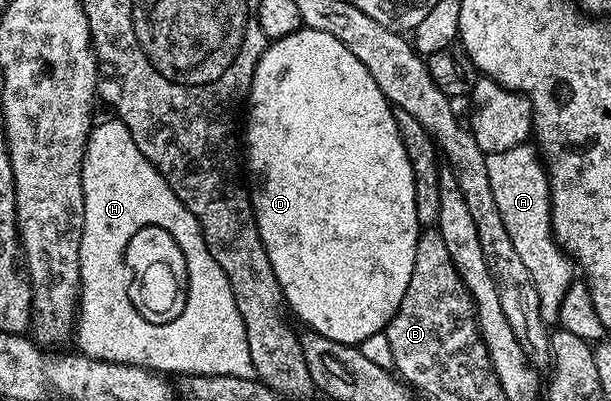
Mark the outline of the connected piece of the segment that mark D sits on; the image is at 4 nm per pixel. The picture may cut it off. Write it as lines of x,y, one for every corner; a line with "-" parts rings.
304,27
293,35
274,38
263,50
253,71
249,108
245,113
245,177
249,182
251,206
261,243
269,255
273,275
277,275
277,283
283,289
288,310
294,316
296,313
310,332
325,335
325,339
333,339
337,343
358,346
373,334
384,332
397,307
401,307
401,299
405,299
405,287
409,287
409,279
413,275
421,232
413,187
413,167
409,163
405,143
401,143
401,135
397,131
395,109
381,87
373,83
373,75
369,75
365,63
361,63
361,59
357,59
357,55
353,55
353,51
349,51
341,39
333,39
333,35
325,35
325,31

